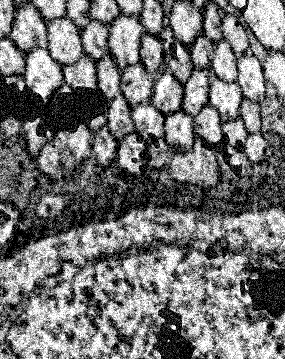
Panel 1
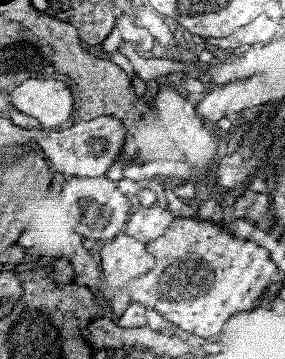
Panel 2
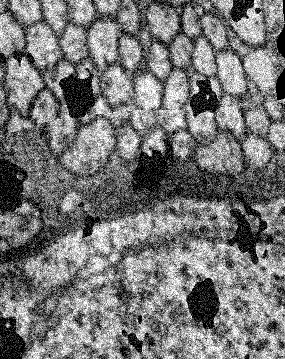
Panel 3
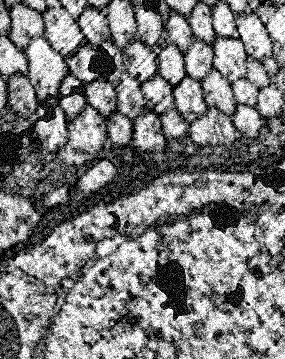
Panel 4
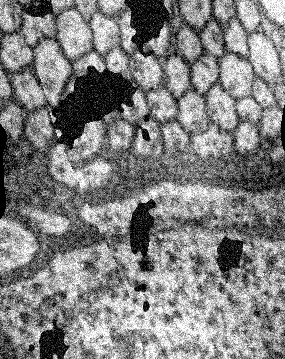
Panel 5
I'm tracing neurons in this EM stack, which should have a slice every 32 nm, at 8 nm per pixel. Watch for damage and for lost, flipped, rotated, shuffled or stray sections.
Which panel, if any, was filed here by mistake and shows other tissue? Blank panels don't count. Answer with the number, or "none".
2

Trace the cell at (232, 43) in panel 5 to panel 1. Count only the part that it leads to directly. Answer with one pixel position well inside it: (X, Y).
(224, 63)

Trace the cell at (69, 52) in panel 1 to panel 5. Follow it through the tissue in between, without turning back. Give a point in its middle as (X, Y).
(74, 36)

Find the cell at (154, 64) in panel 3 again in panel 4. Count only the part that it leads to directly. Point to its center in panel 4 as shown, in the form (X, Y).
(178, 29)

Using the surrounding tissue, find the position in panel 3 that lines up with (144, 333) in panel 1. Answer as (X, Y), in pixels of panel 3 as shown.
(177, 322)

